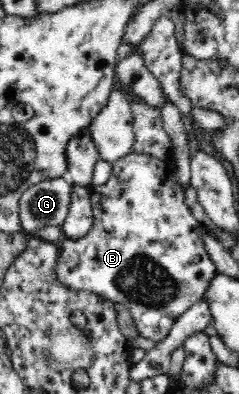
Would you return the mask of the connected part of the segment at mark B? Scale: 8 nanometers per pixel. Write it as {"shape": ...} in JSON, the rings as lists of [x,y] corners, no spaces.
{"shape":[[[128,154],[112,163],[112,174],[106,184],[100,186],[90,186],[90,200],[92,203],[94,222],[92,230],[78,240],[63,238],[58,242],[59,256],[56,260],[56,272],[59,274],[59,280],[64,285],[78,290],[88,290],[111,300],[114,303],[124,304],[128,307],[130,314],[135,322],[138,334],[150,338],[154,342],[162,340],[168,331],[172,328],[172,323],[182,314],[192,303],[199,301],[207,292],[211,281],[215,278],[217,268],[215,262],[211,259],[207,250],[207,244],[204,243],[203,228],[201,222],[196,220],[187,204],[184,204],[184,188],[176,178],[176,173],[170,162],[160,160],[149,154]]]}

